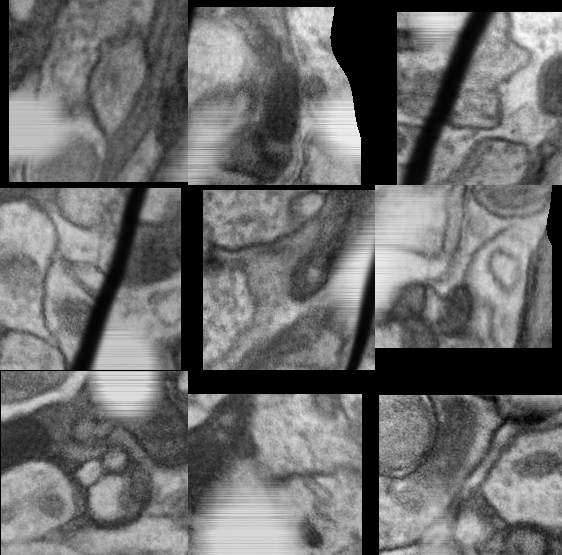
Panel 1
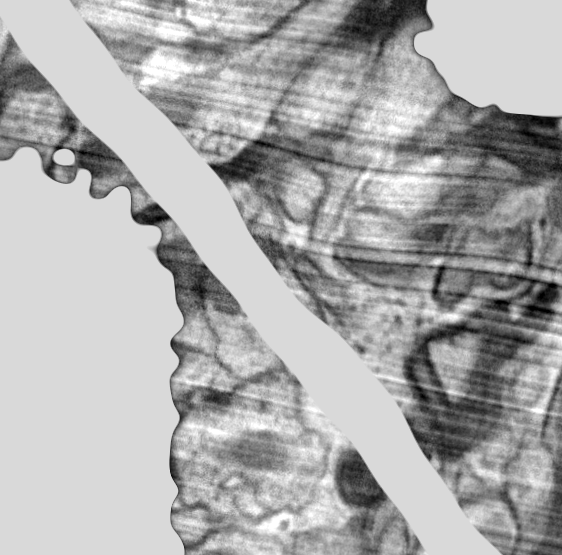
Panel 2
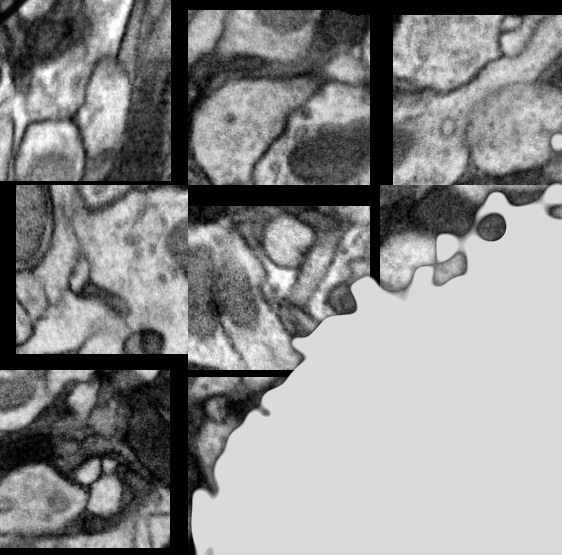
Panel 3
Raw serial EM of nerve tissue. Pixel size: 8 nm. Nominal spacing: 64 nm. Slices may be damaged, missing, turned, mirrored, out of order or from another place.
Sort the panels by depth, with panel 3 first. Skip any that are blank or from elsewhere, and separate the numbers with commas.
3, 2, 1

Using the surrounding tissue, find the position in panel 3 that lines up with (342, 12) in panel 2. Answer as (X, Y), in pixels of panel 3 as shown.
(536, 67)

